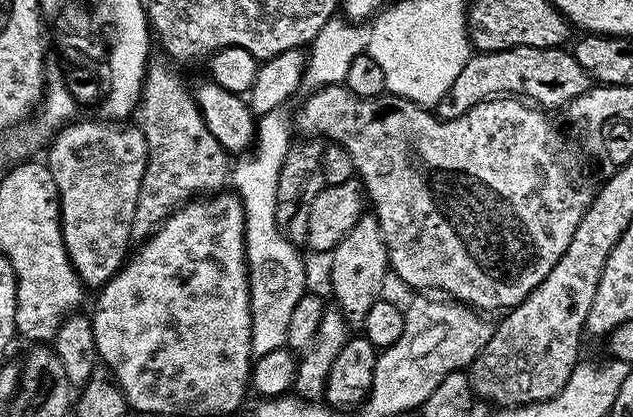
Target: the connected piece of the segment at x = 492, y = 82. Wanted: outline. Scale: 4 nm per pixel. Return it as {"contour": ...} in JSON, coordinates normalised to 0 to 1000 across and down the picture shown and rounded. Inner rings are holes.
{"contour":[[[809,113],[782,127],[750,125],[733,151],[727,180],[714,189],[714,209],[708,209],[701,228],[695,228],[689,276],[698,290],[727,285],[727,276],[733,276],[746,257],[788,228],[829,237],[850,257],[893,257],[904,237],[927,223],[934,209],[935,197],[923,161],[916,161],[905,125],[893,115]]]}

